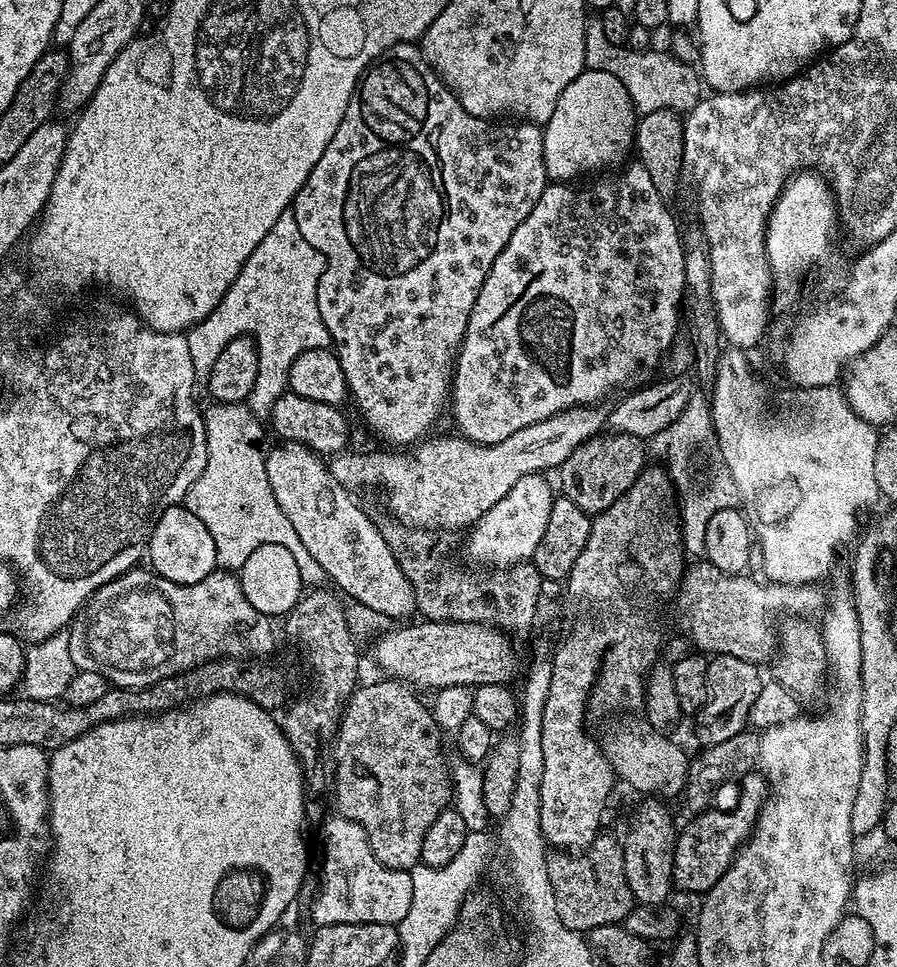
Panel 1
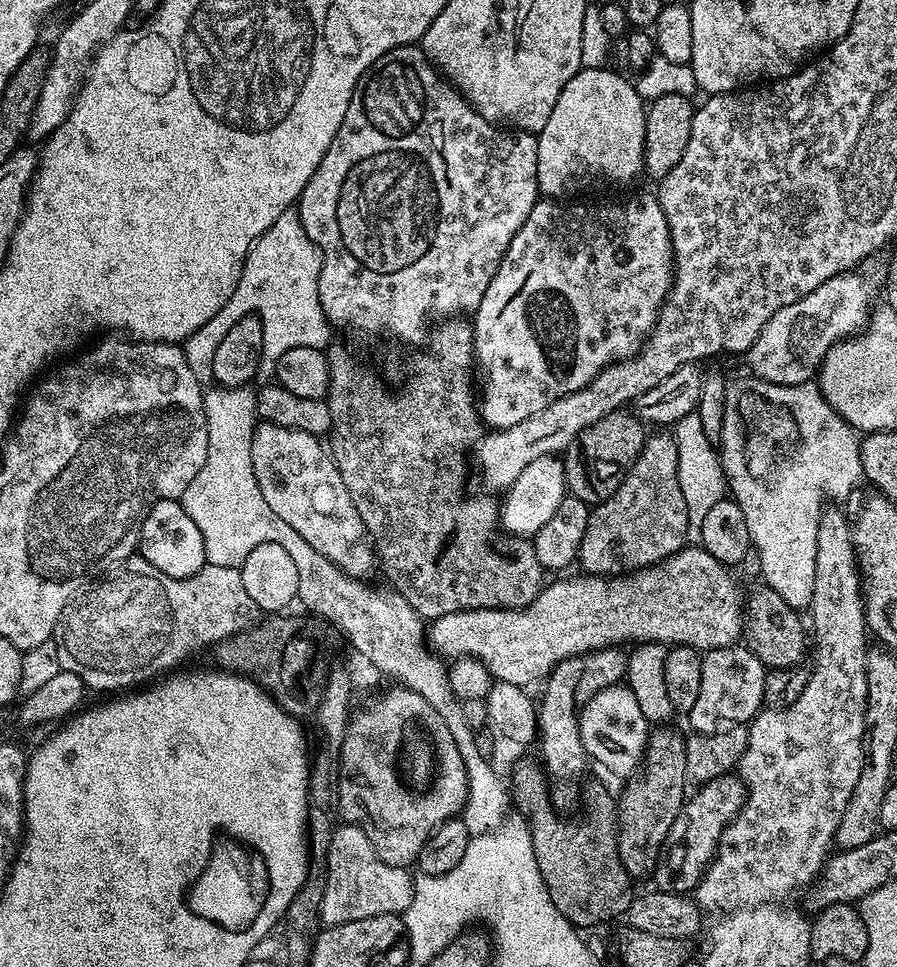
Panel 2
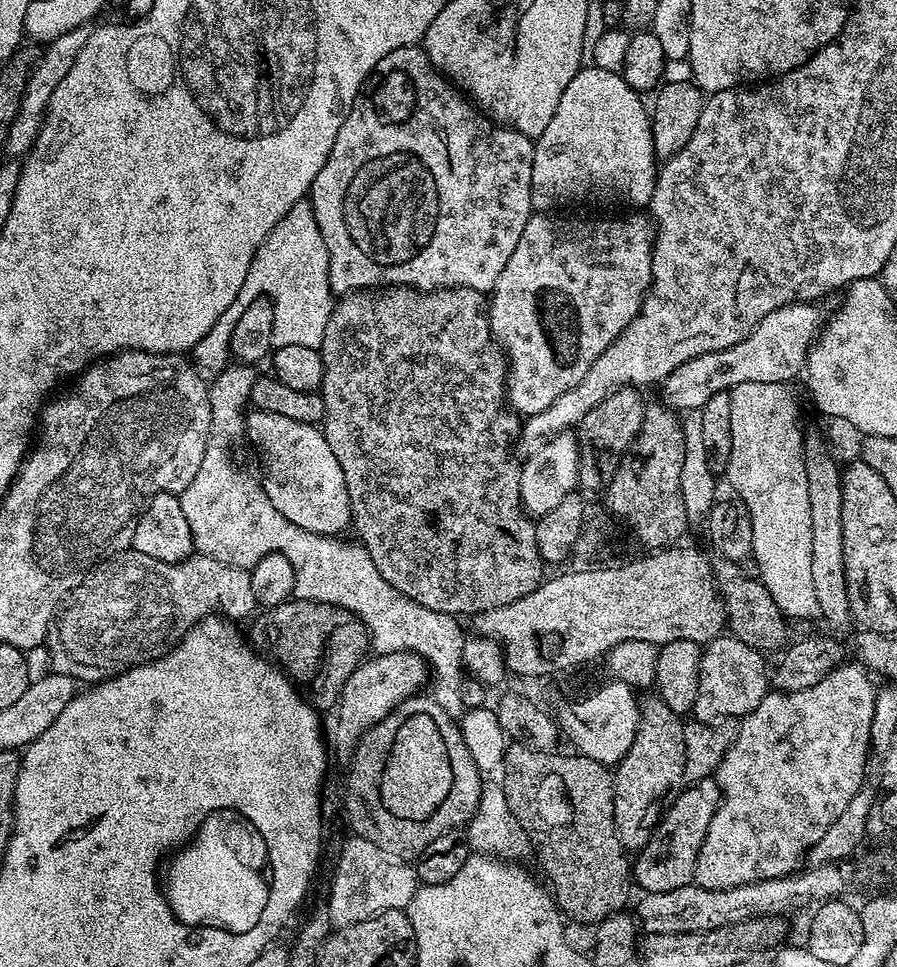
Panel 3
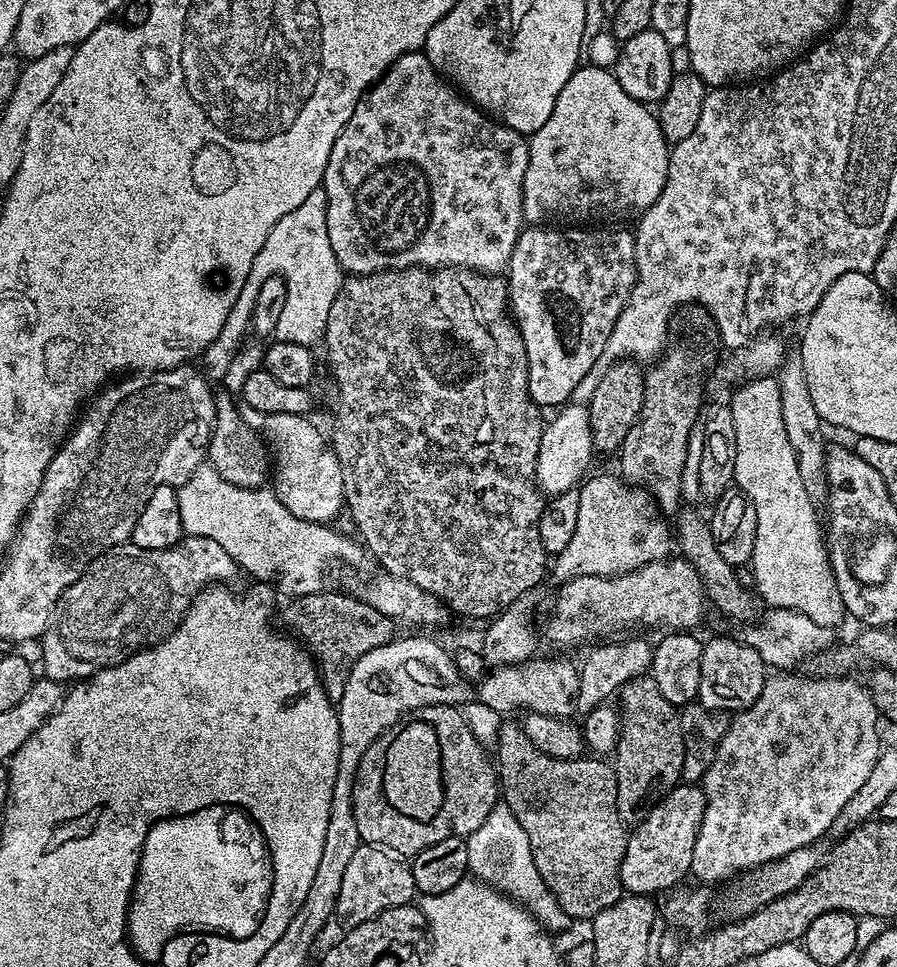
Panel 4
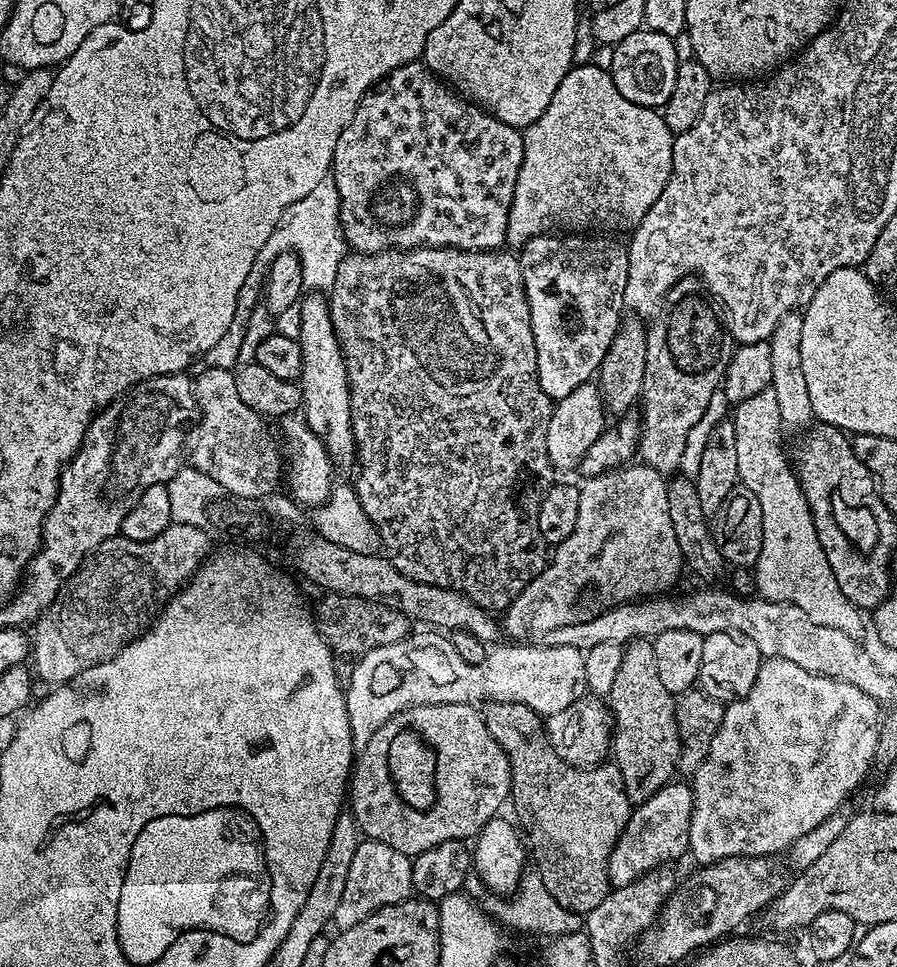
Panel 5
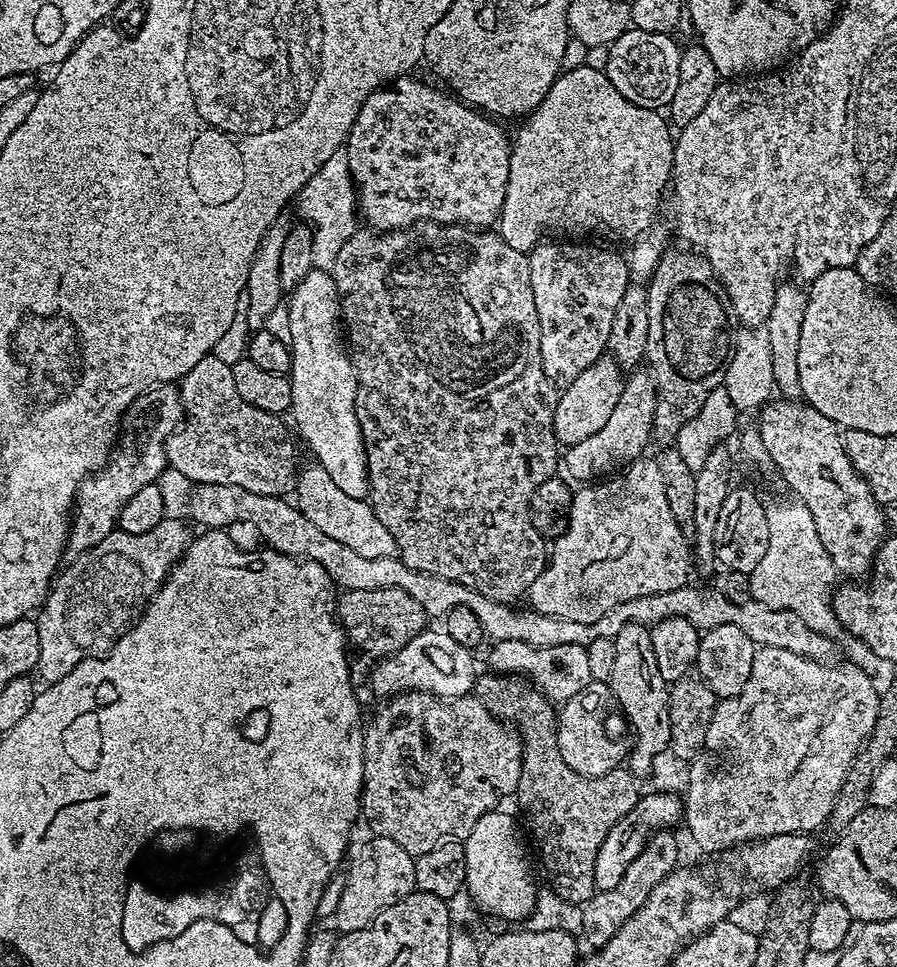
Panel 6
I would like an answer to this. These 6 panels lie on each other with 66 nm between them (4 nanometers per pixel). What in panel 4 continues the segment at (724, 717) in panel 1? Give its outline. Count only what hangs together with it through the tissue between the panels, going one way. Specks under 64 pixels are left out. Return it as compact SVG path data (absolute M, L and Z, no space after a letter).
M728 636L709 639L703 648L697 701L712 711L737 712L748 708L761 696L767 683L766 674L768 670L761 655L743 640Z

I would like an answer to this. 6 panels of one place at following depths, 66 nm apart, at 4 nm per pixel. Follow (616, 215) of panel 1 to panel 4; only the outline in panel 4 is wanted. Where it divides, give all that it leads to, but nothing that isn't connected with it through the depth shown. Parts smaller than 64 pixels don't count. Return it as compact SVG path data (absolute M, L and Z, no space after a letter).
M528 226L521 231L518 242L512 251L512 257L506 269L508 282L508 307L510 315L516 322L516 329L522 334L526 346L526 362L528 363L528 392L534 403L541 409L555 409L572 400L572 392L586 378L586 374L594 366L598 354L602 354L602 346L606 346L606 338L614 330L614 322L618 322L618 314L628 305L628 295L636 281L636 238L631 231L611 232L608 228L588 228L592 226L576 226L580 228L568 228L563 232L560 228L548 228L549 226Z

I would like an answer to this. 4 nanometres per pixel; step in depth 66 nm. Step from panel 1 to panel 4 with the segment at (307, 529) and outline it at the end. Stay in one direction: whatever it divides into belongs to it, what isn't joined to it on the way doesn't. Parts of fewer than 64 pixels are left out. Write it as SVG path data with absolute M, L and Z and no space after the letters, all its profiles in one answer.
M247 406L240 408L245 426L260 435L270 453L270 487L277 498L306 522L328 524L345 507L342 466L332 450L329 437L311 424L308 416L298 414L262 414Z

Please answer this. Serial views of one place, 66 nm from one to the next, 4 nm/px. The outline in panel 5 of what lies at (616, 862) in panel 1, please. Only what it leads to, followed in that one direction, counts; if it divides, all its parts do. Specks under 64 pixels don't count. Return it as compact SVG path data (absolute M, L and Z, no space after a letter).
M488 702L483 705L482 715L494 742L502 746L510 762L510 808L516 811L515 819L526 833L531 859L532 856L536 859L535 871L539 873L547 890L550 890L551 897L566 910L581 914L594 910L594 906L598 906L598 902L602 902L602 898L606 898L610 891L608 859L632 815L633 805L626 794L622 774L612 762L601 762L590 768L575 768L573 764L558 758L548 741L545 721L528 705Z

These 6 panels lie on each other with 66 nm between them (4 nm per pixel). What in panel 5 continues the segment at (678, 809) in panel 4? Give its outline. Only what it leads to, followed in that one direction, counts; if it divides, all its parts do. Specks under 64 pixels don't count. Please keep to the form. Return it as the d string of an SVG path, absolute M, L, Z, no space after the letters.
M670 782L647 800L635 805L618 842L608 859L608 883L612 888L630 886L647 872L671 865L688 852L688 835L692 817L692 789L687 783Z

